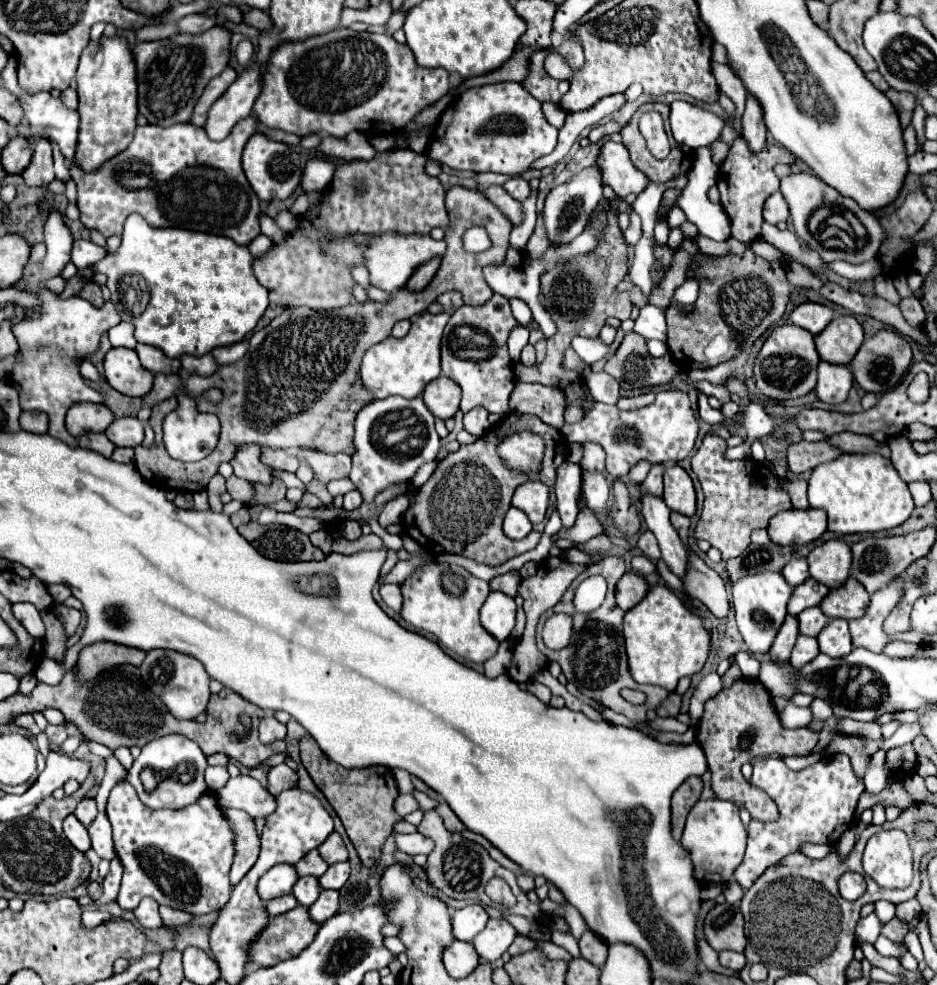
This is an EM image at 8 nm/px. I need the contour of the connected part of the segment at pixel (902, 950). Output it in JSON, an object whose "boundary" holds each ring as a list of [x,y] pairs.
{"boundary":[[[882,935],[878,937],[873,945],[881,955],[886,957],[901,959],[901,957],[907,952],[907,947],[904,943],[902,945],[894,945],[891,941],[889,941],[889,939]]]}

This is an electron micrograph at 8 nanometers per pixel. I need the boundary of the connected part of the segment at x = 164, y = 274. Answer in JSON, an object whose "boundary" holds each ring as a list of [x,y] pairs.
{"boundary":[[[131,213],[125,221],[121,247],[115,253],[105,255],[91,269],[107,275],[111,303],[117,307],[121,319],[135,327],[135,339],[139,343],[159,347],[167,357],[175,359],[181,355],[205,355],[215,347],[239,343],[249,331],[255,329],[269,301],[267,291],[255,279],[251,265],[253,257],[249,249],[227,237],[177,227],[157,229],[151,227],[139,213]]]}

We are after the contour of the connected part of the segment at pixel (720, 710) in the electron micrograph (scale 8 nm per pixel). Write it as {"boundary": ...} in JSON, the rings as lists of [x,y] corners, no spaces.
{"boundary":[[[739,679],[729,689],[723,689],[713,699],[705,701],[705,713],[699,723],[697,741],[705,751],[707,765],[711,771],[711,785],[719,799],[733,801],[737,807],[747,807],[753,819],[777,819],[777,807],[769,795],[753,789],[741,775],[741,765],[763,757],[765,753],[778,756],[805,756],[819,741],[819,733],[803,727],[803,729],[785,729],[779,721],[777,709],[773,705],[771,693],[763,687],[759,679]]]}

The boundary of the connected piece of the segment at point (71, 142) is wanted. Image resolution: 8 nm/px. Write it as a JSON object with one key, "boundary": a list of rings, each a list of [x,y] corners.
{"boundary":[[[11,59],[1,73],[1,79],[5,87],[15,93],[25,107],[25,117],[33,127],[47,129],[47,135],[59,143],[59,149],[65,159],[73,159],[75,147],[77,147],[77,133],[79,133],[79,113],[73,109],[67,109],[61,99],[51,97],[51,93],[37,93],[29,95],[27,91],[21,91],[17,83],[17,69],[15,59]]]}

